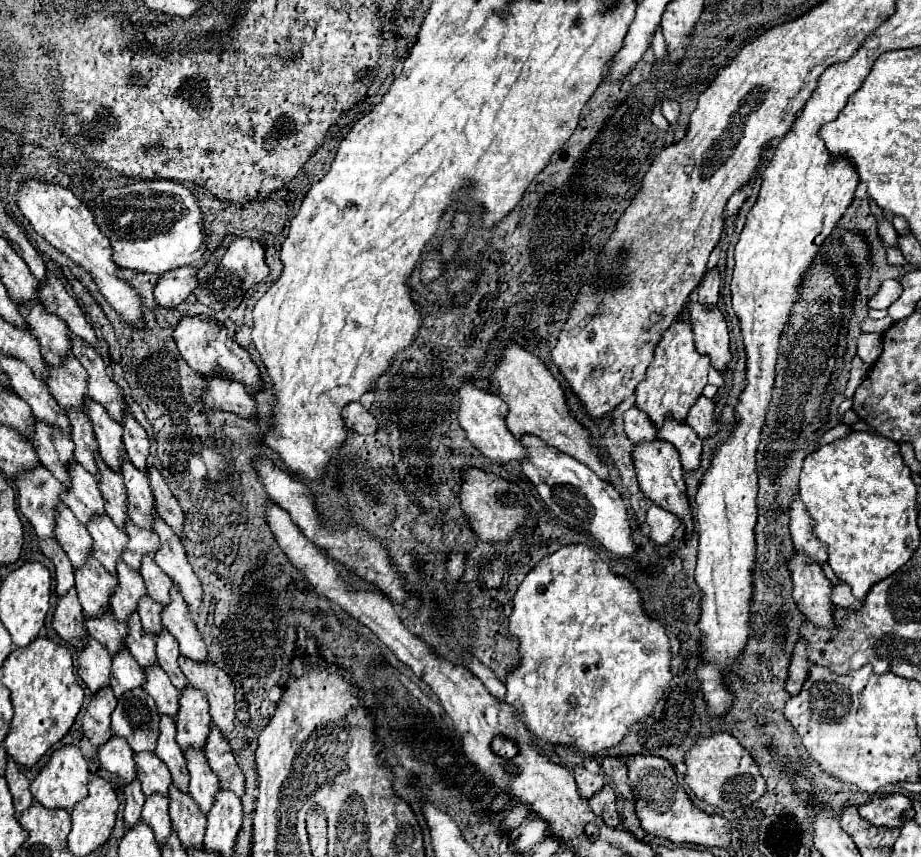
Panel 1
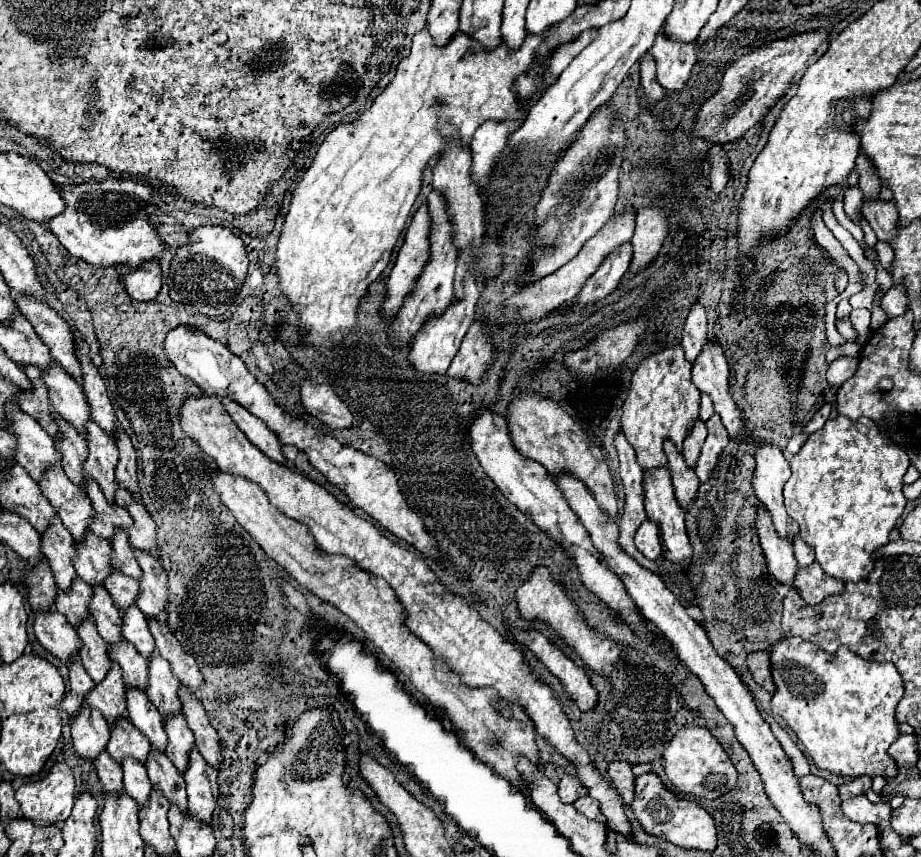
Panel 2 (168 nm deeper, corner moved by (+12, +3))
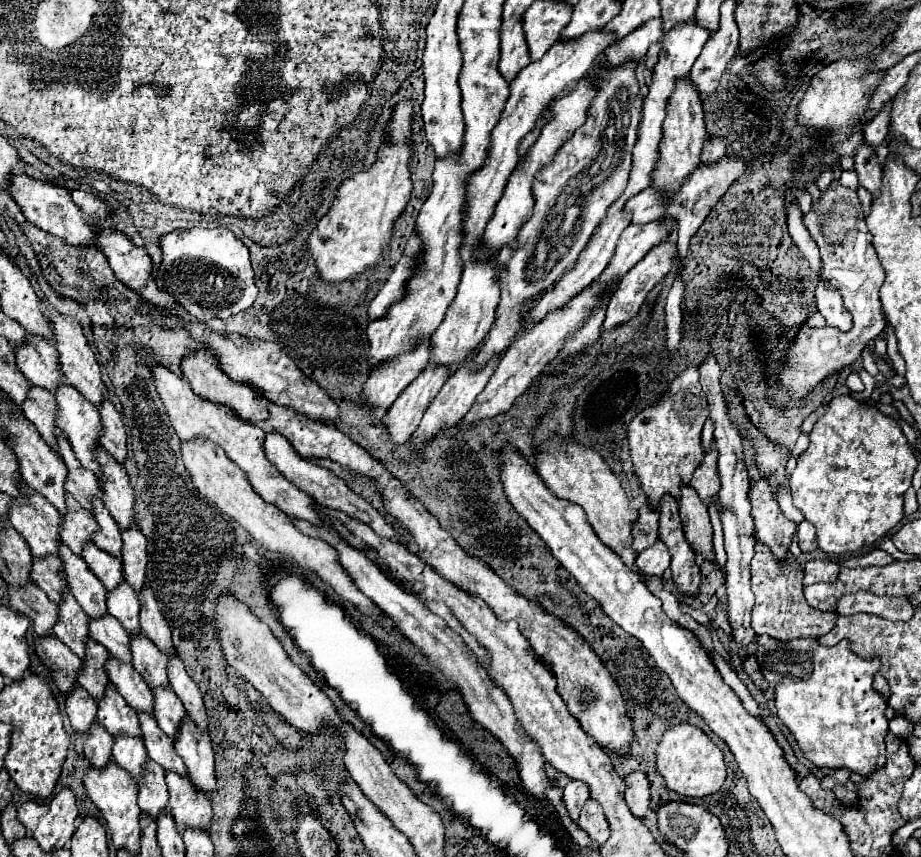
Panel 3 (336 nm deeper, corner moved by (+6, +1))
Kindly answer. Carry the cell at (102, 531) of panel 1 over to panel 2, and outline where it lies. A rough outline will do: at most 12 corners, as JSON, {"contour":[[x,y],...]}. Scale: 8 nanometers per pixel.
{"contour":[[59,465],[39,487],[63,525],[81,541],[93,519],[85,491]]}

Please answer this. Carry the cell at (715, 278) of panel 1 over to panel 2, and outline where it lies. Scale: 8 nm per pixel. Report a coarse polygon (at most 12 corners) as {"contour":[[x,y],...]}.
{"contour":[[695,303],[683,329],[683,351],[695,363],[709,343],[705,309]]}

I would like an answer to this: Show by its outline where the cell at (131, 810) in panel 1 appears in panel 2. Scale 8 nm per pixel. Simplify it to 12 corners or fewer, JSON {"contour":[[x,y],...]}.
{"contour":[[101,751],[93,765],[107,793],[121,791],[121,765]]}

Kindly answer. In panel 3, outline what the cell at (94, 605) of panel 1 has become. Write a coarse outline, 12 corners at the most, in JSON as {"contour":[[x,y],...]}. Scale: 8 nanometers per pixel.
{"contour":[[23,485],[9,521],[33,557],[59,557],[63,517]]}

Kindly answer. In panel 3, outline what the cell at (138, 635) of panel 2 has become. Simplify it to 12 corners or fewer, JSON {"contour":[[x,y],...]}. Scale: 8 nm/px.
{"contour":[[131,585],[107,591],[109,615],[139,635],[139,599]]}

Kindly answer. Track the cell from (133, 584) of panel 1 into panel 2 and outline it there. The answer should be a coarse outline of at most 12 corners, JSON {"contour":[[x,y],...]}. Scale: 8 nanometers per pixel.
{"contour":[[85,531],[73,567],[89,585],[113,569],[109,541]]}

